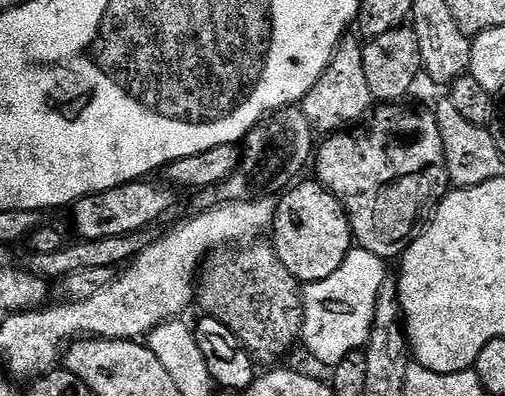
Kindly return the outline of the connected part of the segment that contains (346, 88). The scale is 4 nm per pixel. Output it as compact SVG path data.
M352 32L345 33L340 39L340 45L337 46L326 72L318 76L318 84L310 88L310 92L304 97L302 103L313 131L320 133L321 130L321 135L324 136L343 131L347 127L344 126L347 122L356 122L360 117L363 119L374 106L370 84L366 84L366 68L362 64L364 42L355 33L353 34Z

